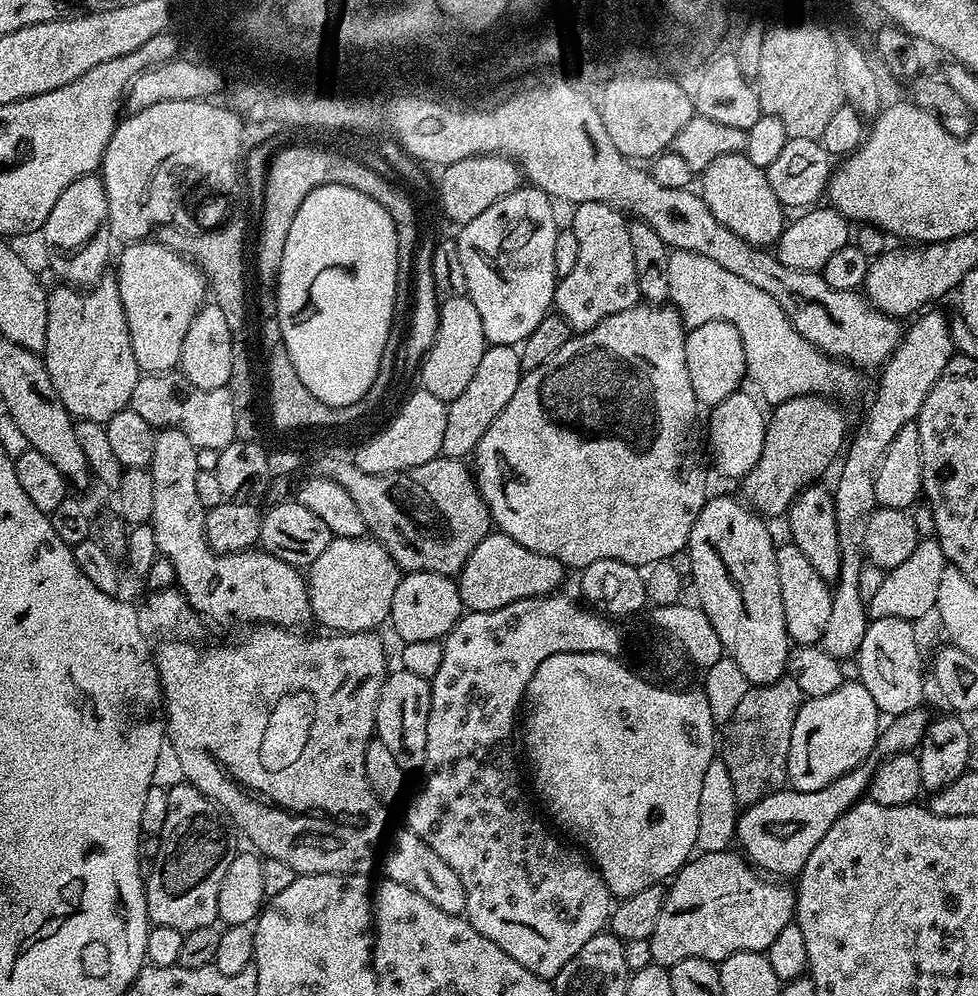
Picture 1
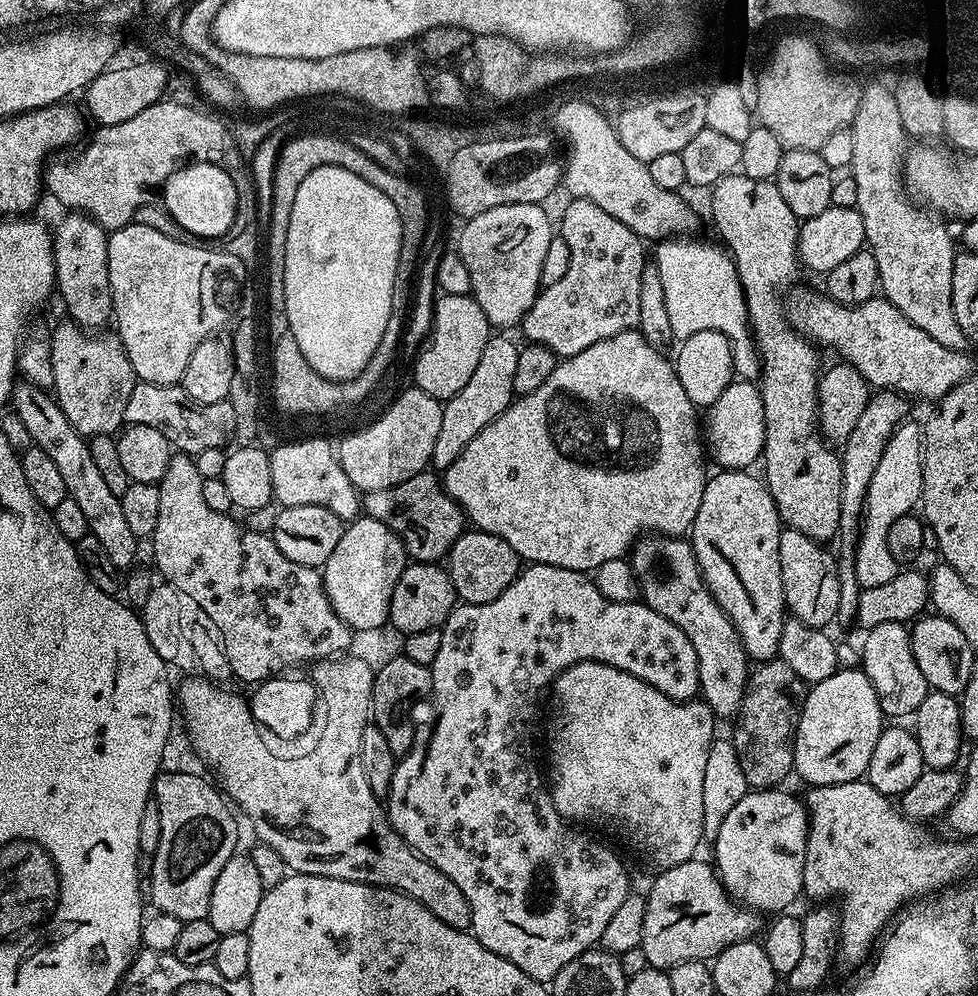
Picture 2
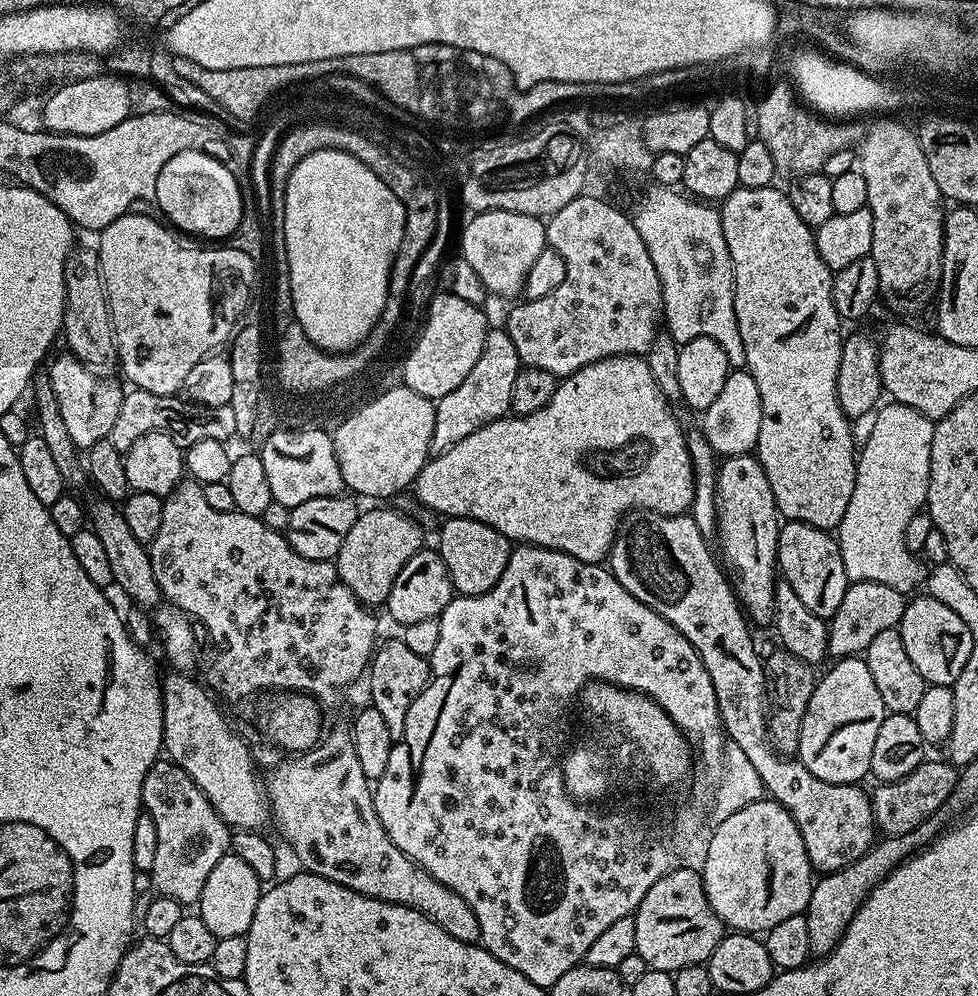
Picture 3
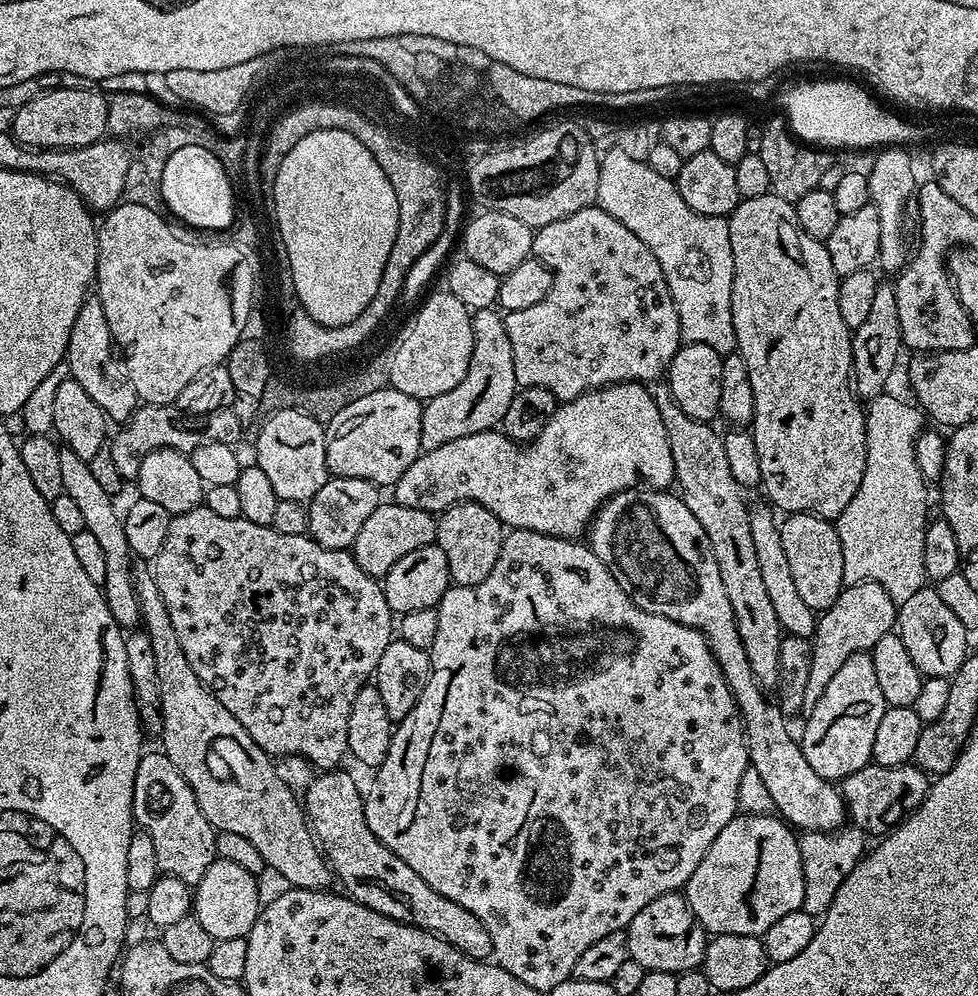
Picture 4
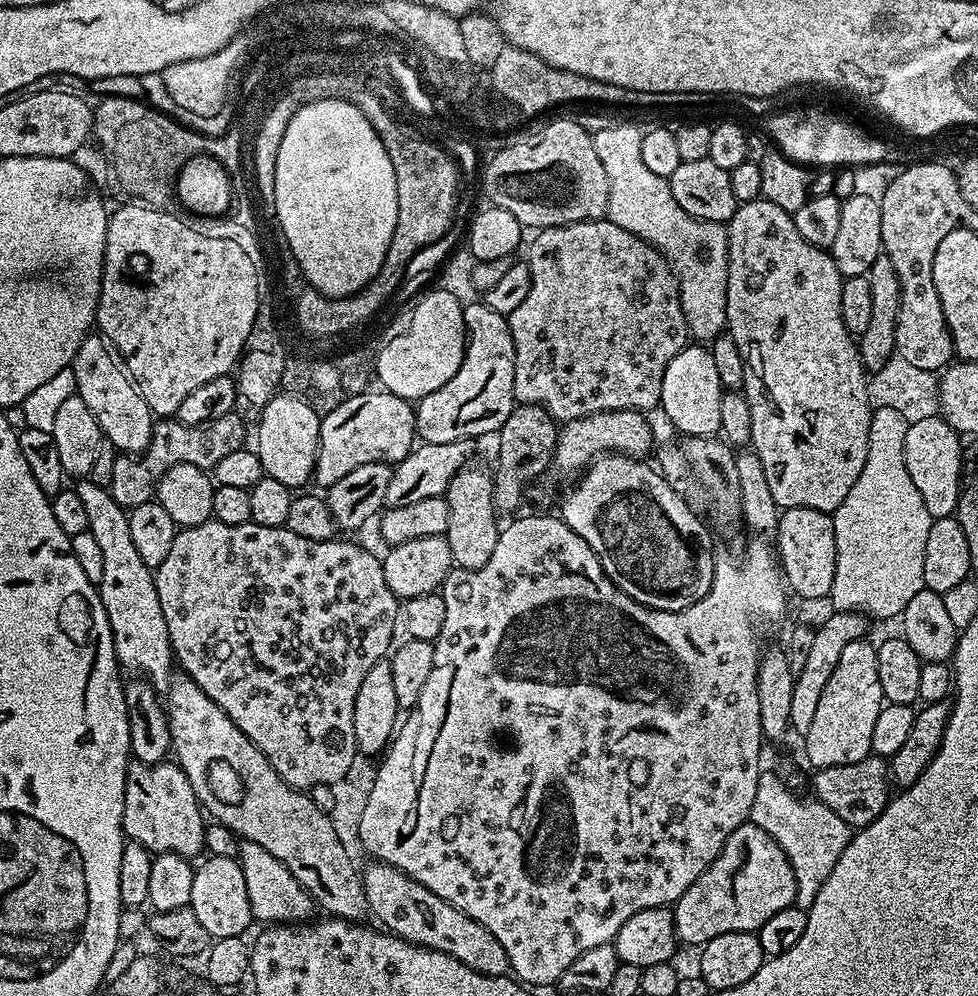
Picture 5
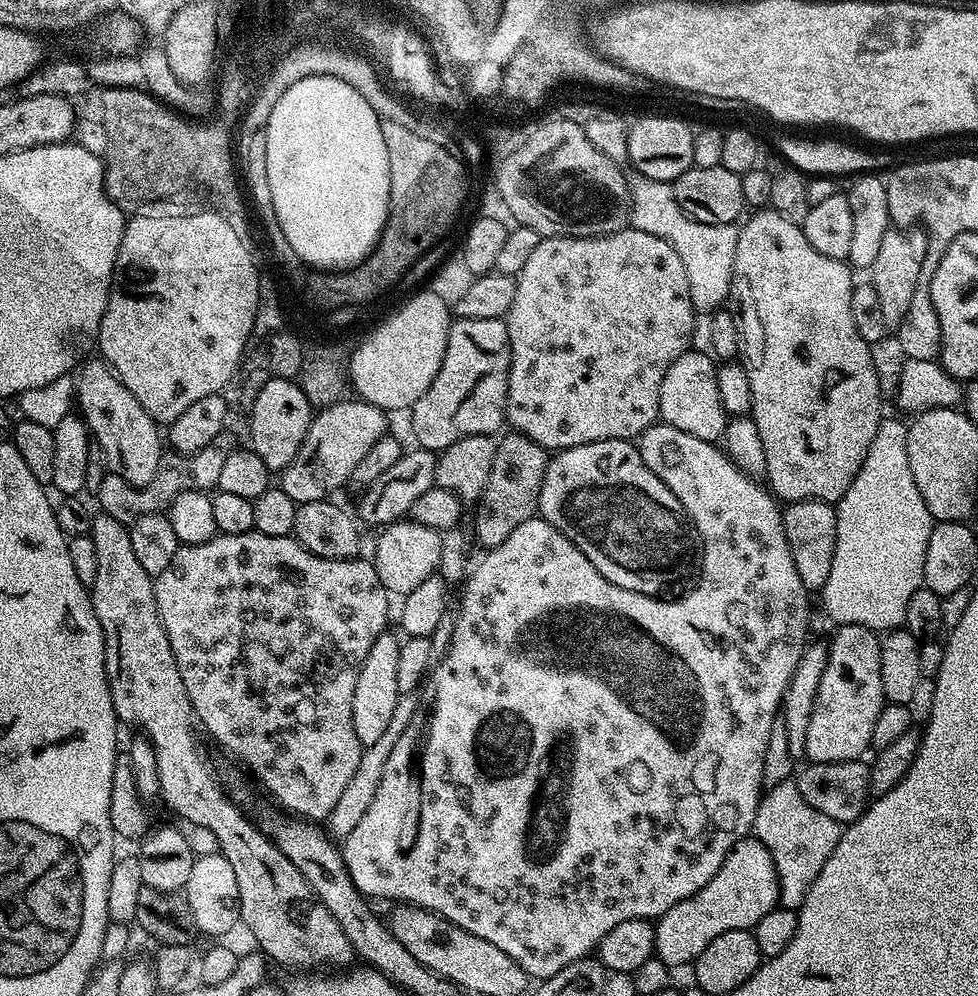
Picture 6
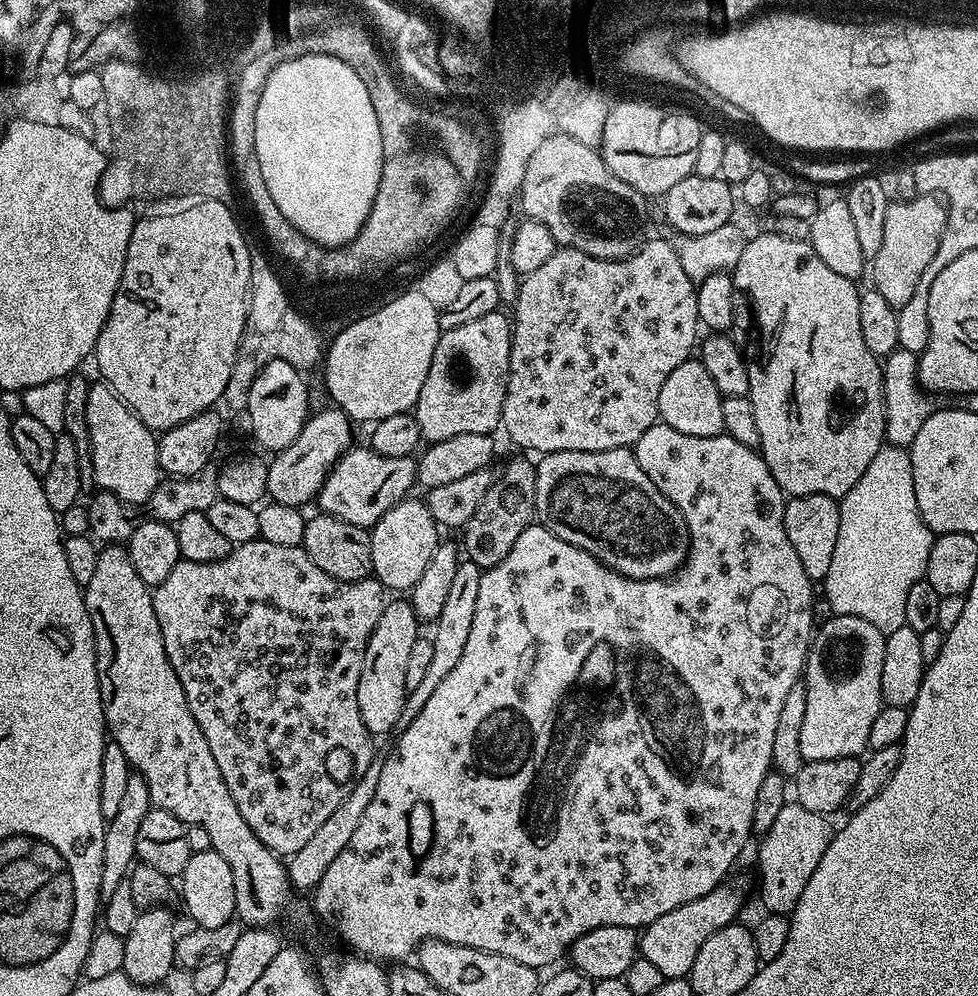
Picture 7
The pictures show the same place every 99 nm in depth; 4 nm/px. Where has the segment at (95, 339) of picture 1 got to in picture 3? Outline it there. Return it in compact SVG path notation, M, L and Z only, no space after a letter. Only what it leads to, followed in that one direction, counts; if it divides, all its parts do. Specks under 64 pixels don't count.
M63 354L46 371L54 386L54 398L58 398L58 410L62 410L62 422L66 422L66 431L75 442L77 449L87 450L94 442L106 440L110 430L114 430L114 422L118 418L118 410L122 410L125 389L115 384L115 379L96 376L78 358L71 354Z

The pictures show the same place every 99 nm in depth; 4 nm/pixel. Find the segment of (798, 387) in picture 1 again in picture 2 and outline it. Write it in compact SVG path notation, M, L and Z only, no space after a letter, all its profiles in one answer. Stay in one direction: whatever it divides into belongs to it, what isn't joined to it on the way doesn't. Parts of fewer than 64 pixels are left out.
M669 238L655 245L654 263L662 278L666 294L666 311L670 317L670 330L677 341L698 334L698 330L718 330L732 344L732 366L737 377L745 381L755 381L762 371L760 354L756 351L756 341L752 339L752 329L748 326L748 307L740 279L736 273L736 263L719 243L707 244L697 238Z

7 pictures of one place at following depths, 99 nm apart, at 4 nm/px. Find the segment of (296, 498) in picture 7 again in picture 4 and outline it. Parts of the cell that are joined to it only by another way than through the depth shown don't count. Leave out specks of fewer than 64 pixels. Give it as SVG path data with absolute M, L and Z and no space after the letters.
M385 386L351 402L345 409L339 410L338 414L334 414L326 424L326 462L329 473L332 476L362 478L377 486L395 485L396 480L406 474L406 470L421 454L423 413L421 401L410 394L402 394L391 386Z

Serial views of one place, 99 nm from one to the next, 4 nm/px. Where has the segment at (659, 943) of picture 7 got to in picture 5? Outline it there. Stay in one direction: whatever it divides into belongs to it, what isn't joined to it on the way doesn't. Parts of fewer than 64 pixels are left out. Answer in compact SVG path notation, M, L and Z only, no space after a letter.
M745 822L726 838L718 858L678 898L672 908L676 939L681 945L703 946L718 934L755 932L778 910L786 910L796 903L794 870L786 854L766 834L750 822Z

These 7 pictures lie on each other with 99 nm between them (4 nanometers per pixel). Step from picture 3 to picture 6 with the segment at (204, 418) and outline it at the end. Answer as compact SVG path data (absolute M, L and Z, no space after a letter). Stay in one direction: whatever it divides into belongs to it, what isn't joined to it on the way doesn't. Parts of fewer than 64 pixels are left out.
M222 434L210 446L191 454L168 454L163 457L158 474L146 486L133 488L122 478L105 474L102 486L94 493L94 500L100 503L99 511L118 522L131 525L132 521L151 512L167 513L168 507L180 492L208 492L216 488L218 478L222 474L222 465L226 463L229 452L233 451L234 443L228 434Z

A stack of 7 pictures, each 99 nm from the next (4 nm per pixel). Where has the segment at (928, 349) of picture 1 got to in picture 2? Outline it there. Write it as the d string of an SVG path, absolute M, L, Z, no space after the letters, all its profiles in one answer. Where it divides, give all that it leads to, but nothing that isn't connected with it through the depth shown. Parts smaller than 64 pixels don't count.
M891 390L873 391L868 399L866 410L862 410L858 423L850 433L850 438L842 441L842 451L839 453L842 466L842 506L840 507L840 552L836 565L838 566L838 614L835 623L852 624L858 614L858 598L862 591L856 577L856 542L864 518L864 505L869 503L868 491L873 491L874 481L877 479L882 462L882 454L896 433L897 428L905 423L909 401L899 392Z

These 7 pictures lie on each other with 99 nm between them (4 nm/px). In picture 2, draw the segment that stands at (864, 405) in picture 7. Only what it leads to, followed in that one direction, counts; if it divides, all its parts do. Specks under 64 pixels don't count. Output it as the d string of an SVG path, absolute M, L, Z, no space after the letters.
M733 174L712 185L710 195L712 224L721 236L719 239L726 245L732 261L736 263L736 273L748 307L748 326L752 329L752 339L756 341L756 351L760 354L762 371L758 377L758 387L765 408L763 479L774 498L776 508L780 511L781 521L787 527L802 530L806 538L814 538L821 542L829 542L828 540L832 539L835 541L840 530L842 466L837 449L832 449L835 447L821 435L816 415L816 388L822 363L820 364L819 358L816 357L817 345L807 336L801 336L788 323L786 315L786 289L797 283L796 271L801 271L802 268L800 257L796 254L800 224L794 210L786 206L782 194L778 194L778 186L771 180Z

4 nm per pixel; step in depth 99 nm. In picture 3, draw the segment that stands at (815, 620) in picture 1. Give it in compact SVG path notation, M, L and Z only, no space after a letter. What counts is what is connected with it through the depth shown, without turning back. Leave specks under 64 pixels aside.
M788 520L785 525L779 529L776 538L779 571L794 594L802 598L802 606L806 606L806 610L831 618L850 583L837 537L831 531L815 528L813 524L804 524L800 520Z

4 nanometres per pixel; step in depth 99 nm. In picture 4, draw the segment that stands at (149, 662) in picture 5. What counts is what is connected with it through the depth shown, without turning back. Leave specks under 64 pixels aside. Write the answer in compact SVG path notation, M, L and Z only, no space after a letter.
M61 447L58 454L62 473L62 486L64 495L70 497L78 506L78 511L86 522L84 531L94 534L95 540L102 545L102 550L106 554L106 582L102 585L102 591L106 602L110 606L110 614L114 614L117 624L121 629L132 630L141 623L140 607L138 606L138 594L134 590L132 581L132 565L134 557L130 546L126 542L126 530L121 513L116 512L114 498L102 490L102 486L94 478L94 473L90 471L90 466L86 460L78 458L74 450Z

